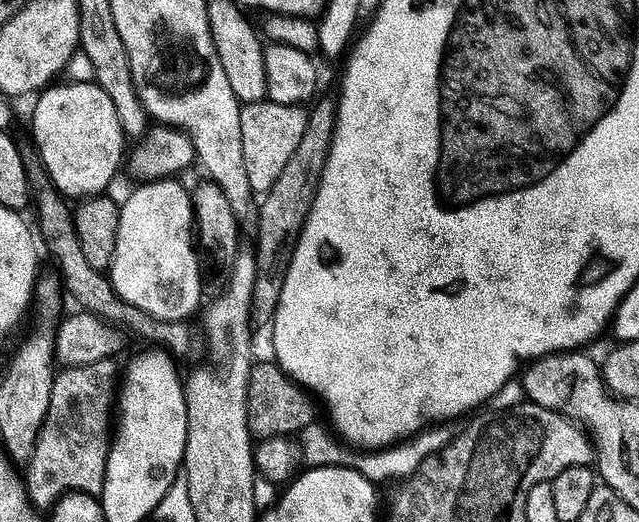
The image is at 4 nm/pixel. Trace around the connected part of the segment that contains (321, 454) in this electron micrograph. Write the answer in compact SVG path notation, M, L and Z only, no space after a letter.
M317 421L310 424L298 436L298 446L303 455L303 462L312 469L318 467L355 468L376 485L381 485L380 483L390 479L411 480L412 476L424 466L428 459L439 456L450 443L450 438L448 439L444 429L425 429L419 435L407 441L401 441L387 449L376 449L371 453L357 453L351 446L341 442L327 426L324 428L322 423Z

